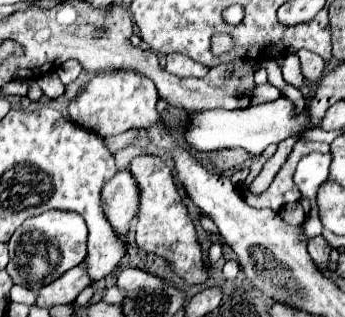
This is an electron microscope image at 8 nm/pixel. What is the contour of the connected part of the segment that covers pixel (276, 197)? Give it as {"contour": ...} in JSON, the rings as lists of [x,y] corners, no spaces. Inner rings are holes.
{"contour":[[[299,140],[293,146],[293,149],[283,164],[280,171],[277,172],[275,180],[271,182],[271,186],[261,192],[261,194],[253,194],[249,188],[243,190],[243,196],[247,200],[249,206],[253,208],[271,208],[271,210],[279,210],[283,204],[291,202],[291,200],[299,200],[299,190],[293,181],[294,172],[301,156],[307,156],[311,152],[327,152],[329,144],[323,142],[309,142],[309,140]]]}

